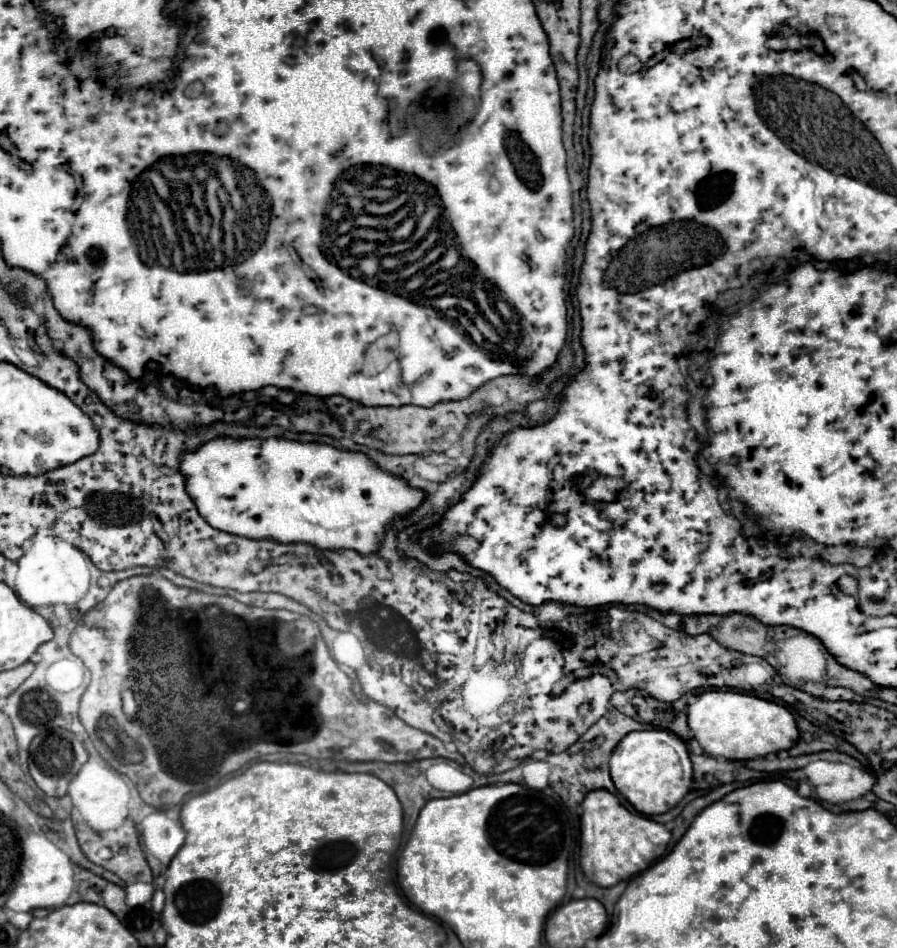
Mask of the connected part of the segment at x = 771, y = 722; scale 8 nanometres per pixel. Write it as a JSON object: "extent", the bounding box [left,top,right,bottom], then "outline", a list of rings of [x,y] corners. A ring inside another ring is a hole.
{"extent":[688,690,800,760],"outline":[[[734,690],[700,694],[696,704],[688,708],[688,726],[708,756],[726,760],[752,760],[770,752],[790,750],[800,738],[798,726],[784,706]]]}

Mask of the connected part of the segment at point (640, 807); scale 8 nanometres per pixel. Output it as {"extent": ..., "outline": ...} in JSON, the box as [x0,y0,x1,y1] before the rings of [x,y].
{"extent":[610,730,692,816],"outline":[[[669,730],[633,731],[620,740],[610,758],[610,776],[618,792],[642,814],[656,816],[674,808],[690,791],[692,762],[686,743]]]}

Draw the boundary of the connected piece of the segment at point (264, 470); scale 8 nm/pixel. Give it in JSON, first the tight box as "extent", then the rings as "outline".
{"extent":[180,438,424,554],"outline":[[[218,438],[186,454],[180,464],[186,476],[186,490],[192,496],[200,516],[222,532],[246,538],[272,538],[276,542],[308,542],[320,550],[352,548],[360,554],[372,554],[382,542],[386,526],[396,514],[410,514],[422,500],[424,492],[414,490],[406,480],[380,470],[360,452],[336,450],[328,444],[302,444],[284,438],[268,440],[234,440]]]}

